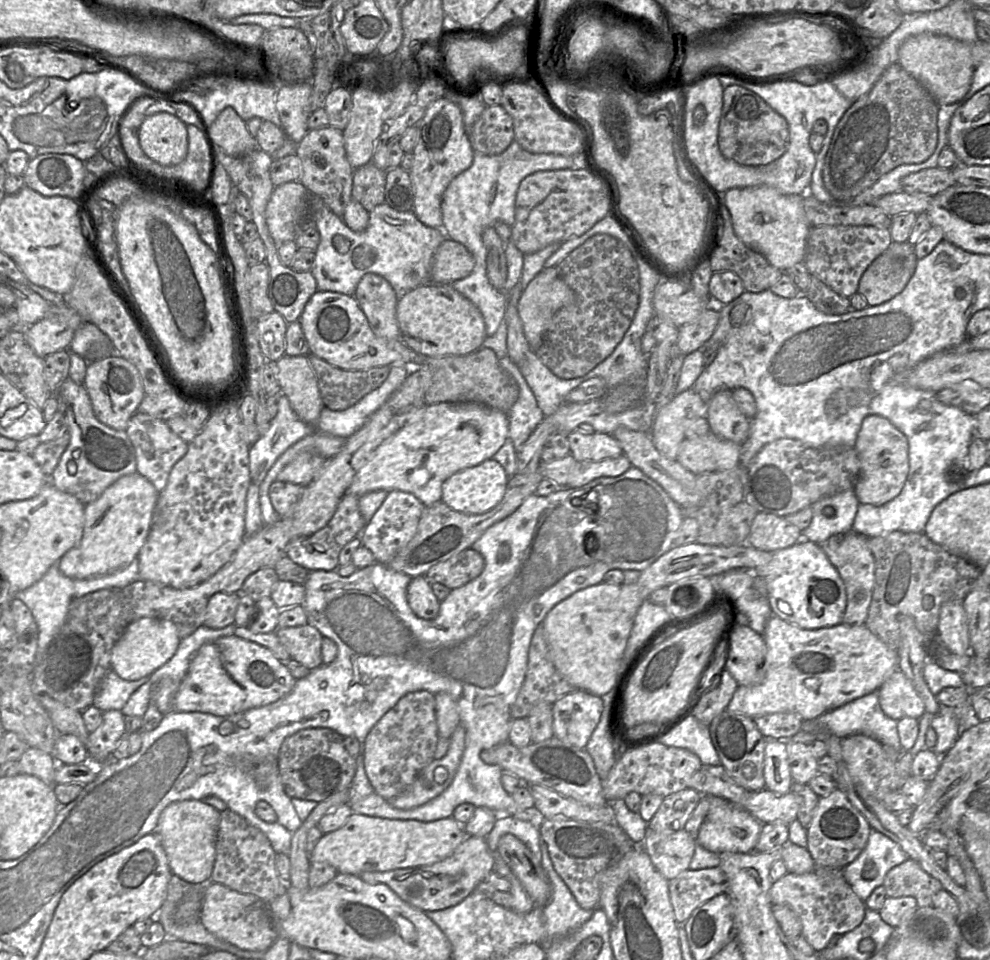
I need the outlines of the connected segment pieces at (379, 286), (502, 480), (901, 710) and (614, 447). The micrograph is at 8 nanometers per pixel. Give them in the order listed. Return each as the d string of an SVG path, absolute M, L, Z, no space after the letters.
M367 273L359 282L354 295L376 336L400 339L397 321L400 296L384 277Z
M491 458L450 476L442 485L441 501L450 508L465 514L482 514L500 503L509 479L501 464Z
M900 669L892 672L877 691L882 710L891 719L919 719L926 712L912 681Z
M575 430L567 434L570 454L576 461L600 461L623 454L618 441L611 435L592 430Z

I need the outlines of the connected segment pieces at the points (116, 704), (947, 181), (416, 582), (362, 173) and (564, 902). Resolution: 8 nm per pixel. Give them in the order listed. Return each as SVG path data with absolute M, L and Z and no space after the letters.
M110 670L98 687L93 705L102 712L122 710L129 697L141 685L148 682L149 678L150 676L146 676L138 680L127 681L120 678L113 670Z
M936 167L905 176L901 181L901 191L935 196L954 184L952 170Z
M424 576L412 577L407 588L407 600L415 615L425 620L437 617L441 602Z
M373 161L354 170L353 199L368 212L385 202L386 174L387 171L379 169Z
M542 839L540 847L541 866L551 886L551 897L546 905L538 908L543 909L547 933L550 936L557 933L557 938L561 938L587 922L594 910L585 910L578 904L568 886L555 871L548 847Z

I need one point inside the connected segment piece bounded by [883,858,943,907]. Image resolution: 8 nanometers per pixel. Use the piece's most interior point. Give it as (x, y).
(909, 878)

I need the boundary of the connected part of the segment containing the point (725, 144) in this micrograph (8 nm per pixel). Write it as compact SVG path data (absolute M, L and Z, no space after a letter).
M730 85L723 90L718 146L724 158L742 166L765 166L780 158L788 143L786 120L761 97L740 85Z

